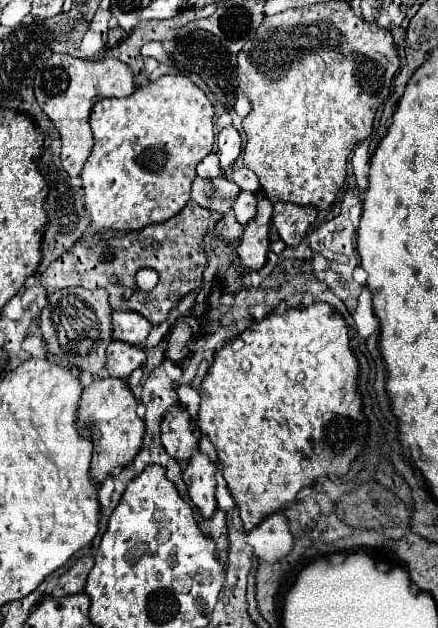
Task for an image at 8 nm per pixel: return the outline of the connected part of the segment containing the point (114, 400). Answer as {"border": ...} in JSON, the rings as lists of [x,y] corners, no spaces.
{"border":[[[100,379],[92,385],[84,387],[80,395],[78,407],[78,427],[88,427],[92,433],[92,463],[90,463],[90,479],[96,485],[102,485],[114,469],[126,467],[132,463],[136,453],[140,451],[140,443],[144,437],[144,421],[136,415],[136,397],[130,387],[120,379]]]}

